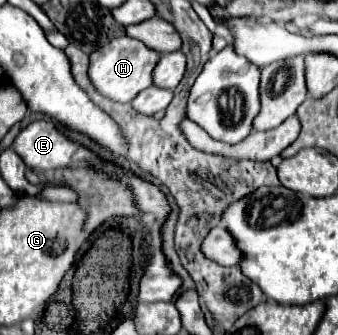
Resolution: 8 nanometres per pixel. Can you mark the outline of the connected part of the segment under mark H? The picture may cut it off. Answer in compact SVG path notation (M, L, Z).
M117 37L111 43L103 45L99 51L91 53L91 63L89 63L89 77L95 85L95 89L119 103L131 103L139 91L151 87L151 73L155 65L159 63L161 53L149 49L141 41L135 41L133 37Z

